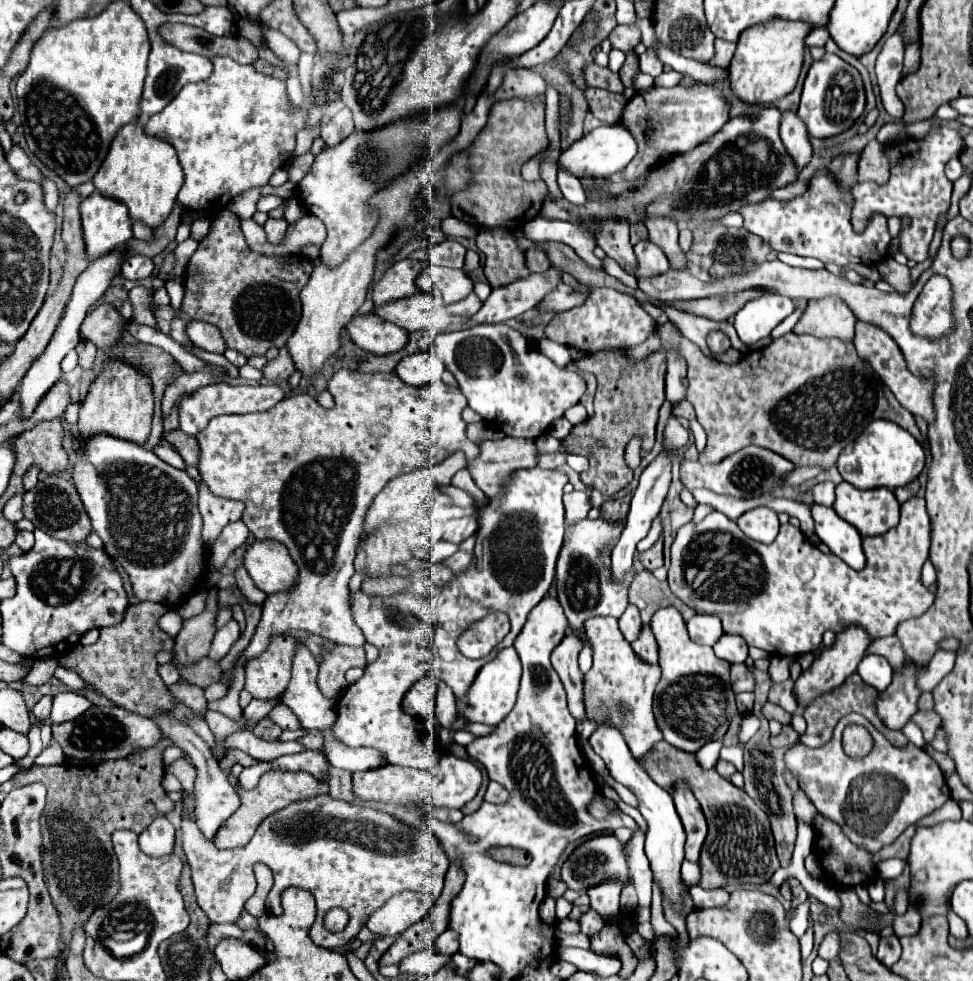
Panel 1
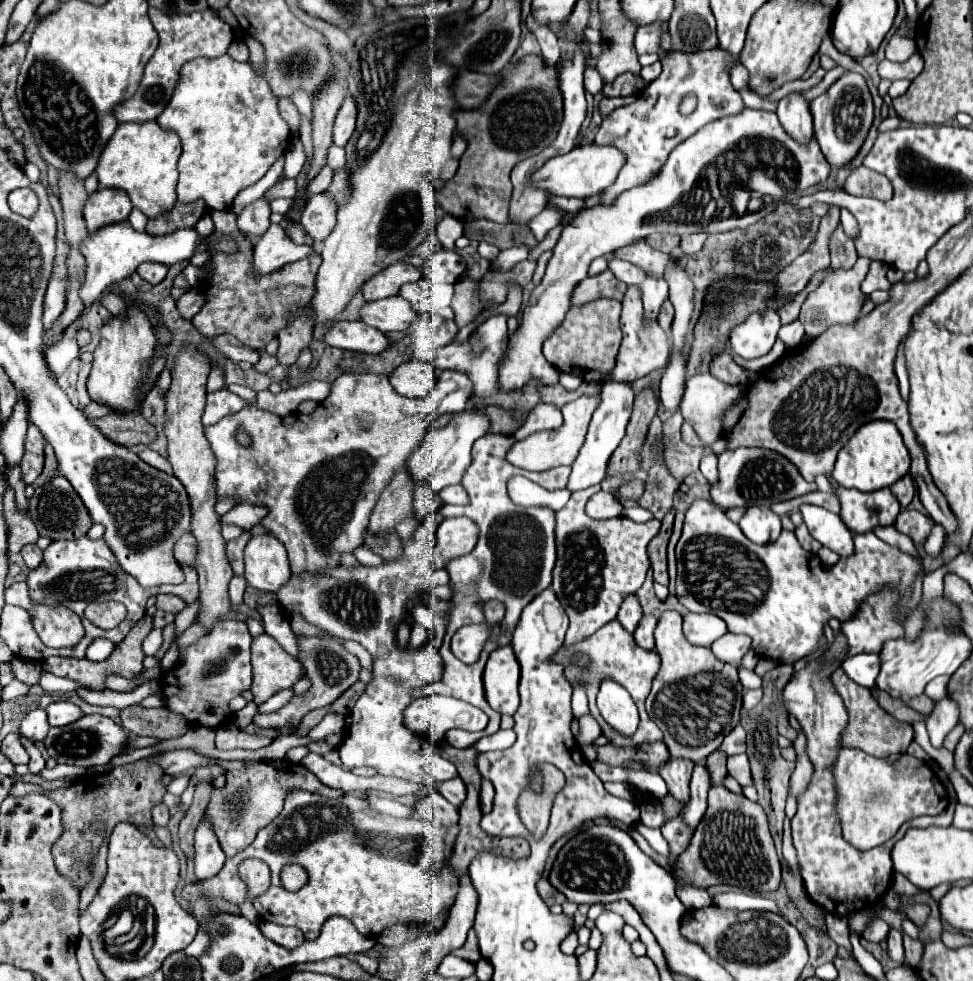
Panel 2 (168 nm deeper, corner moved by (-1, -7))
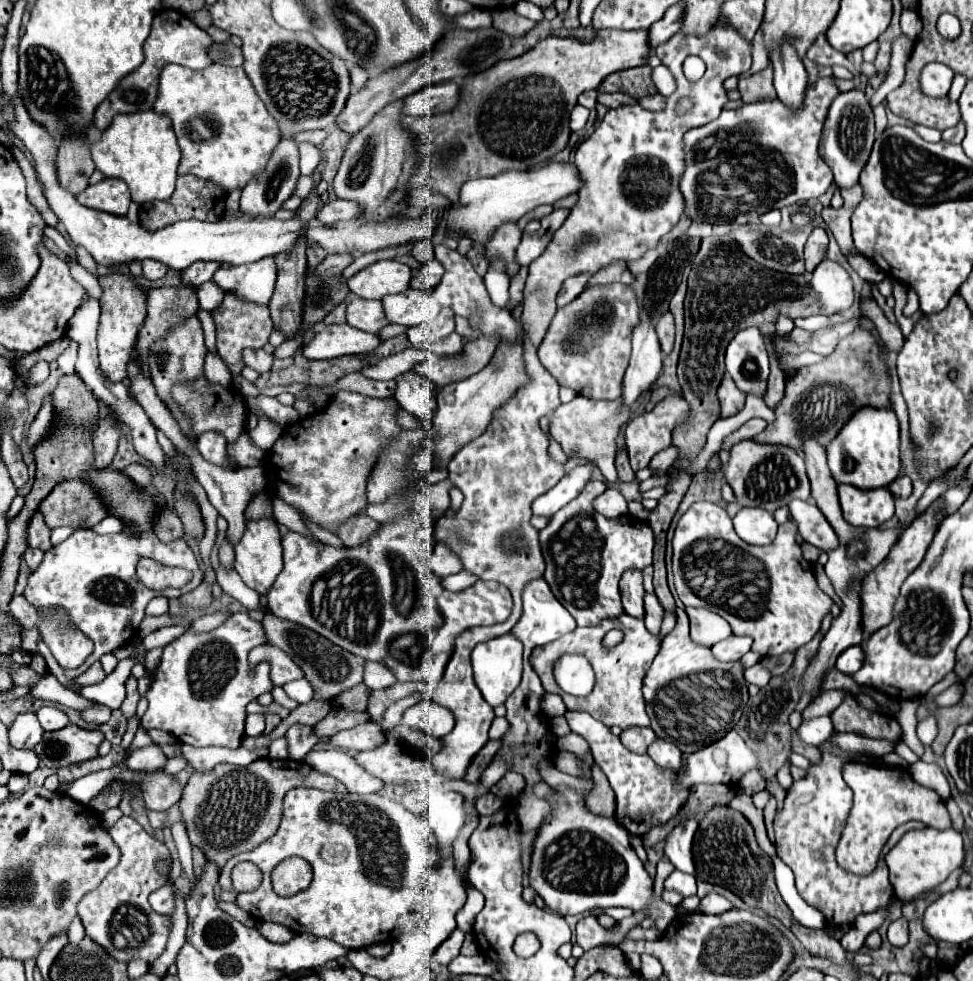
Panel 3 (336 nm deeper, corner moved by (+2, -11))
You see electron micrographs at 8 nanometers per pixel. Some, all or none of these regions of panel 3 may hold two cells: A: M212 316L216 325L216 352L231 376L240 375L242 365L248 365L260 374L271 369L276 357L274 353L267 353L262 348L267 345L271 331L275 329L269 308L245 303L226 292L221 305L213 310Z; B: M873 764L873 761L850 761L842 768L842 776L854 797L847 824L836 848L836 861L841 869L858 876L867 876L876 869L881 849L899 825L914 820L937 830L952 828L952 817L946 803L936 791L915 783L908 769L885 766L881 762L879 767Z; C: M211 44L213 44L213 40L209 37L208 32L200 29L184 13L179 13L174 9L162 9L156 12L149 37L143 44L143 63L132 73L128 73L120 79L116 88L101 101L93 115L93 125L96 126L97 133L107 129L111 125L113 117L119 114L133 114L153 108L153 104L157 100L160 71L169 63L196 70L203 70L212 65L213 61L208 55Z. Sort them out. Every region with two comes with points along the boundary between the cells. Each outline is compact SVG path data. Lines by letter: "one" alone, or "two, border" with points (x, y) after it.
A: two, border (262, 348), (246, 348), (241, 354), (240, 362), (242, 364)
B: one
C: one

